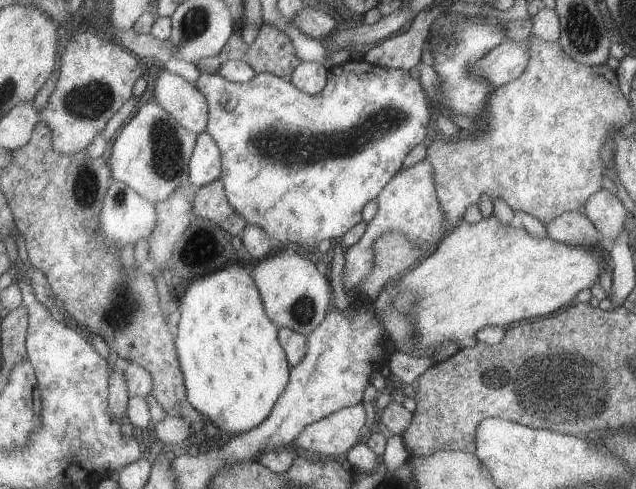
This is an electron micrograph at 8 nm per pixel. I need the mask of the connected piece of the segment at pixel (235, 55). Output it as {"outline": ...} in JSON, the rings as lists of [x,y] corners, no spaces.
{"outline":[[[265,24],[260,27],[259,34],[251,45],[246,45],[246,43],[242,41],[239,32],[237,32],[228,43],[226,43],[225,48],[217,56],[200,59],[200,61],[196,61],[196,65],[200,67],[199,71],[201,74],[216,74],[219,73],[219,69],[222,67],[225,59],[244,61],[248,63],[257,74],[269,72],[286,79],[289,79],[289,76],[294,73],[294,69],[296,69],[300,63],[303,63],[302,59],[296,55],[296,47],[294,47],[292,39],[290,39],[286,33],[282,33],[280,30],[278,31],[276,27]]]}

